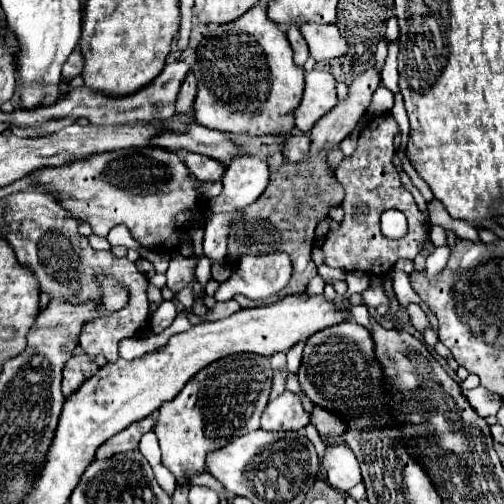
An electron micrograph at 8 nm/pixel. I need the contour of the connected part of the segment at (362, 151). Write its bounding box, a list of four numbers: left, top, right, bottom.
[322,114,424,276]

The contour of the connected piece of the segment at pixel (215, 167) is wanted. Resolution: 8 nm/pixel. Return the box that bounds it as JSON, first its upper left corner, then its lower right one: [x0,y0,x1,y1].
[184,152,224,182]

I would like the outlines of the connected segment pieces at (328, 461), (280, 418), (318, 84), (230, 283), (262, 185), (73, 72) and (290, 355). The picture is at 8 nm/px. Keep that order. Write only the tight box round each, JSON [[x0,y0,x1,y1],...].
[[322,444,362,492],[262,392,308,430],[294,70,336,132],[214,252,292,300],[210,156,268,212],[62,48,82,80],[286,342,304,374]]

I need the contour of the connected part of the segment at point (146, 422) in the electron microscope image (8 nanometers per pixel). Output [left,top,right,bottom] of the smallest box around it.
[96,418,154,460]

